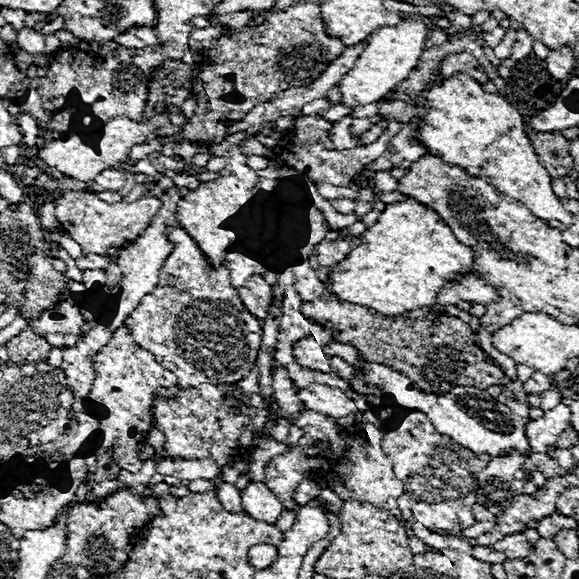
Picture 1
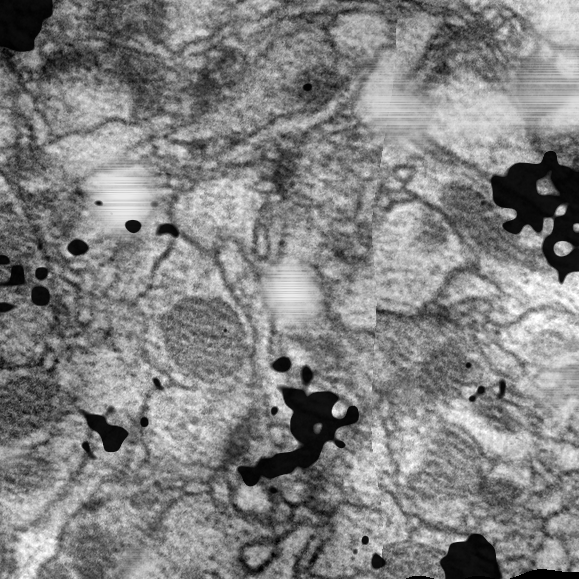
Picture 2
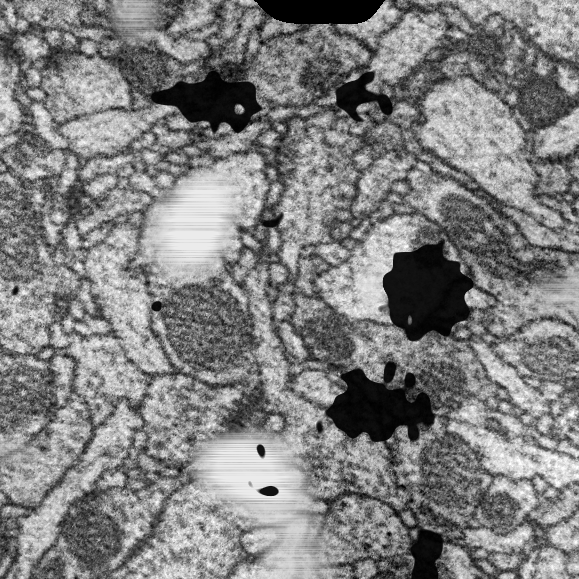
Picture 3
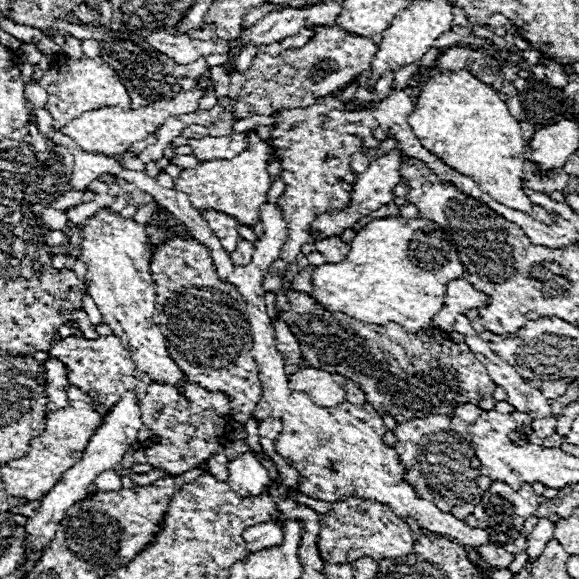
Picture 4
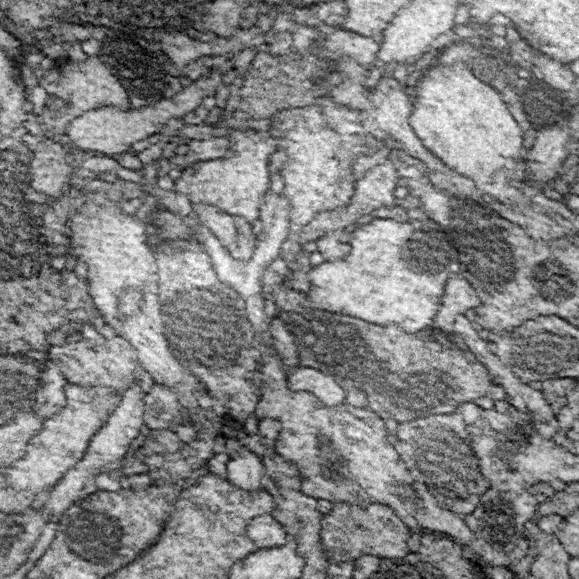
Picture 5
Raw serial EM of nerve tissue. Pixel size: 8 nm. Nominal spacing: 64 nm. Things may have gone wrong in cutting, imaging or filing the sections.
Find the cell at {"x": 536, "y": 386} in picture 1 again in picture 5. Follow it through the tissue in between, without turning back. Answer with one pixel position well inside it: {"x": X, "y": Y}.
{"x": 562, "y": 387}

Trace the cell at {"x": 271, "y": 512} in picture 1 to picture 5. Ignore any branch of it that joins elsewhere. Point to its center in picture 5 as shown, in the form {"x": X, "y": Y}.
{"x": 244, "y": 470}

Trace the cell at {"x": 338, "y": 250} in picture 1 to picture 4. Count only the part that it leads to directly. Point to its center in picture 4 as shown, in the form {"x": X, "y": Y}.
{"x": 334, "y": 250}

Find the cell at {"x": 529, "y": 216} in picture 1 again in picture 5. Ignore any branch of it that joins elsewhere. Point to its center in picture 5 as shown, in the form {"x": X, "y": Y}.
{"x": 518, "y": 279}

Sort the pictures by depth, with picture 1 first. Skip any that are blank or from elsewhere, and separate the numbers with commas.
1, 2, 3, 4, 5

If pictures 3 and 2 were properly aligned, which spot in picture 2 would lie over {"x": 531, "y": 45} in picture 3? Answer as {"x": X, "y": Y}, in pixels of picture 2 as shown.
{"x": 532, "y": 33}

